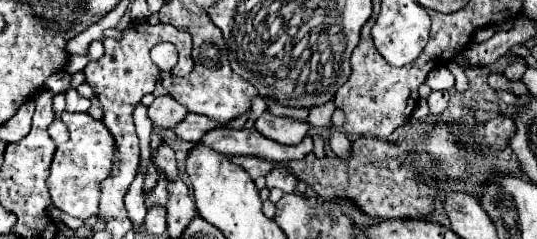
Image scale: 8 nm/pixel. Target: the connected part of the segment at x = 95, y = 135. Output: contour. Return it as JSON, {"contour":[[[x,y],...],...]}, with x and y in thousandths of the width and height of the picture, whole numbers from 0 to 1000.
{"contour":[[[117,464],[114,506],[128,540],[128,590],[106,607],[106,632],[95,674],[95,732],[88,782],[99,833],[99,858],[132,908],[160,921],[177,904],[184,870],[184,774],[210,690],[214,590],[199,531],[188,506],[177,506],[166,473],[125,473]]]}

